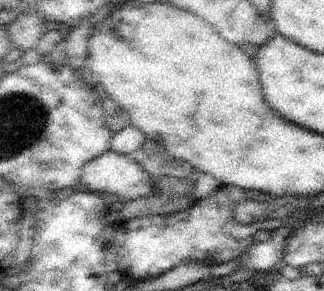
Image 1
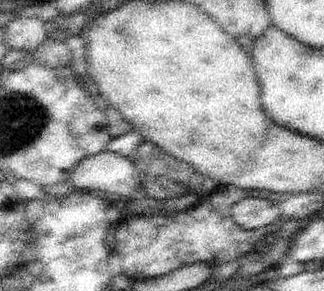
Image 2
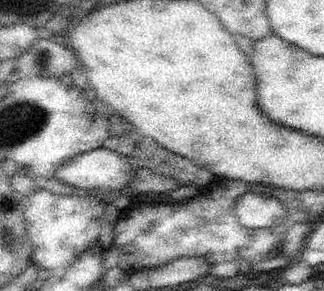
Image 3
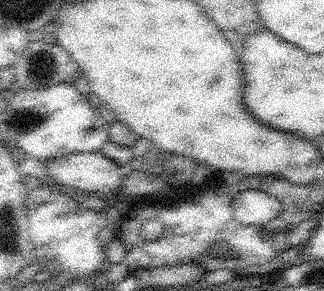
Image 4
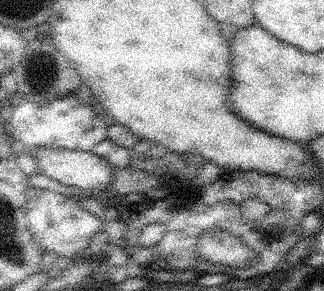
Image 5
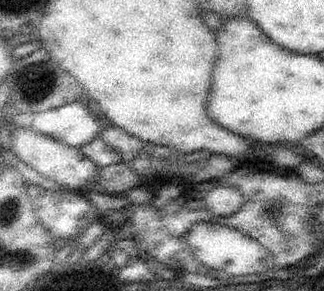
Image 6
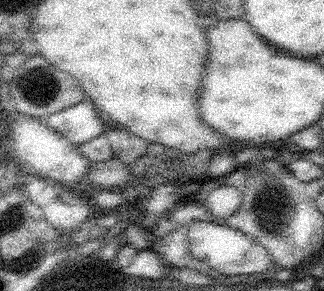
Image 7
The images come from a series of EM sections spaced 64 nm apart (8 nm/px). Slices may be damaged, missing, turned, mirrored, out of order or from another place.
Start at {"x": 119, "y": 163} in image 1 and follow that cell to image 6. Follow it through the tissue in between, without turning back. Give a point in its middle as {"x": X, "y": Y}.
{"x": 63, "y": 164}

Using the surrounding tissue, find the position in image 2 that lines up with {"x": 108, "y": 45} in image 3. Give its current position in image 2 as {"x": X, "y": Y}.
{"x": 109, "y": 43}

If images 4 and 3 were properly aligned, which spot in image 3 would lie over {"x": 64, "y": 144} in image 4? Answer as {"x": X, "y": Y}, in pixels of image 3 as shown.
{"x": 59, "y": 143}

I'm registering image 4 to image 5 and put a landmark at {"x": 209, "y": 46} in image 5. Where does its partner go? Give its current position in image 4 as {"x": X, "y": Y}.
{"x": 210, "y": 48}

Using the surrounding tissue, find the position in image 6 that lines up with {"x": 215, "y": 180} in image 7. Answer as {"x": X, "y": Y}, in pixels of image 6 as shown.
{"x": 215, "y": 177}

